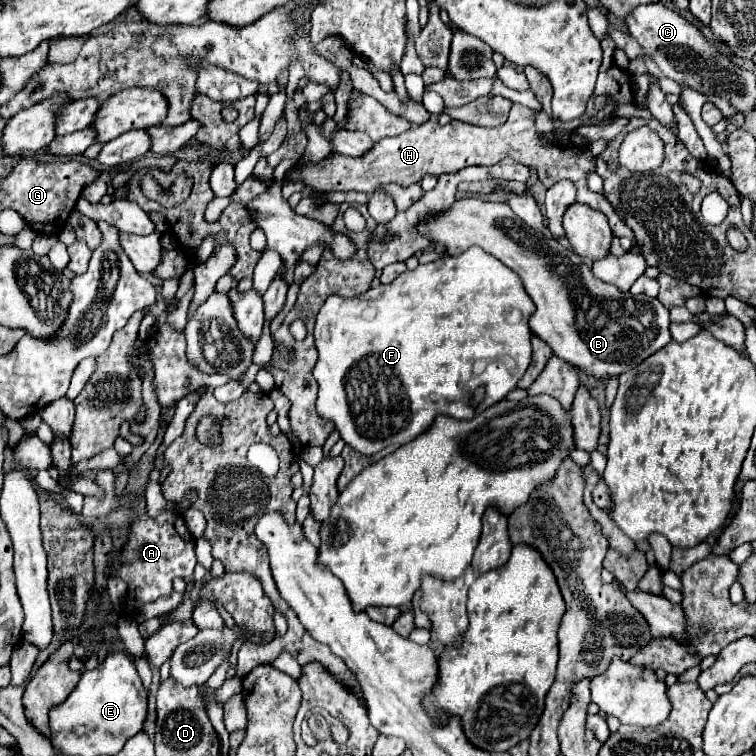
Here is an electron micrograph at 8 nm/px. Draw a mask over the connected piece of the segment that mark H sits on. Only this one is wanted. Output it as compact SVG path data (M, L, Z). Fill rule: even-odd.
M514 104L510 110L510 116L506 124L498 128L482 128L474 124L466 124L460 120L452 120L446 126L440 126L436 120L428 120L416 128L410 128L404 134L388 136L378 140L366 156L358 158L346 158L342 154L326 156L320 162L296 162L290 166L290 170L284 174L284 182L302 182L308 190L318 192L330 192L330 190L356 190L372 194L378 184L396 182L402 186L420 182L424 174L442 174L442 172L458 172L466 166L482 164L492 166L500 162L502 158L514 158L526 166L534 166L538 170L538 176L546 188L550 188L554 182L562 178L570 178L578 188L578 202L590 206L594 210L600 210L609 219L612 232L620 237L628 237L632 241L632 250L637 249L637 241L633 231L622 222L617 212L609 201L600 194L588 190L586 186L586 172L594 170L594 158L588 156L582 148L568 146L568 144L550 144L544 146L536 140L536 128L534 128L534 112L522 104Z

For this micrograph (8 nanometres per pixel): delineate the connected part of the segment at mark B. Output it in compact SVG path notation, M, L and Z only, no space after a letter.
M472 196L458 198L440 214L426 214L418 222L418 232L430 238L432 244L444 246L448 256L458 256L470 246L480 246L512 268L522 278L536 306L530 316L532 332L548 342L556 356L592 376L604 378L628 372L672 342L670 312L658 298L646 294L632 296L612 284L600 282L564 236L544 236L524 224L504 202L486 202Z

